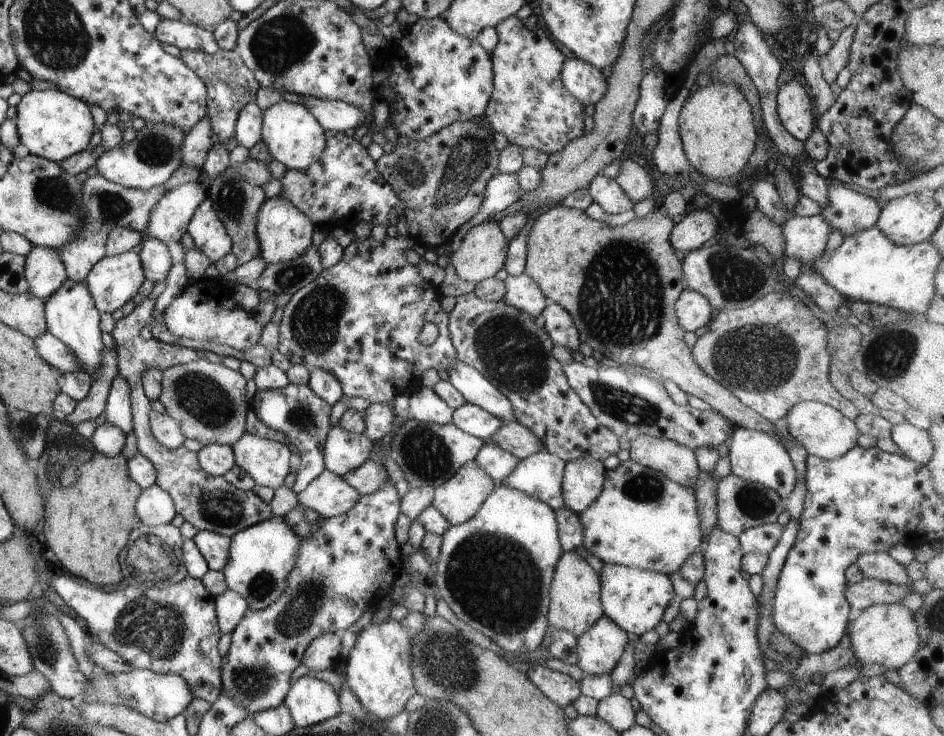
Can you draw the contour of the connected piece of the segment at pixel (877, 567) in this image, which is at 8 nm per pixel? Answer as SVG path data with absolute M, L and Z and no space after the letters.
M862 553L855 562L865 577L903 585L910 580L906 566L894 560L890 553Z

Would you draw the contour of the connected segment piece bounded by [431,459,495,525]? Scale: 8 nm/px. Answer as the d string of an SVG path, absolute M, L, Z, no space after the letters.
M472 459L435 488L431 506L439 510L451 525L461 525L478 512L494 487L492 478Z

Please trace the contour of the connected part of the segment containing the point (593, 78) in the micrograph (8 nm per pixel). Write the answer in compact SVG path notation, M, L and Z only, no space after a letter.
M576 57L565 60L561 79L566 90L584 106L595 106L608 90L607 80L601 70Z

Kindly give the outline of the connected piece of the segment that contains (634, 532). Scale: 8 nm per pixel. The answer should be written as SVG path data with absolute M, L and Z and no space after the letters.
M632 459L621 462L616 468L606 469L602 492L579 517L583 526L584 550L590 551L603 563L672 574L679 571L690 555L703 547L701 514L694 487L673 481L662 472L646 468Z

